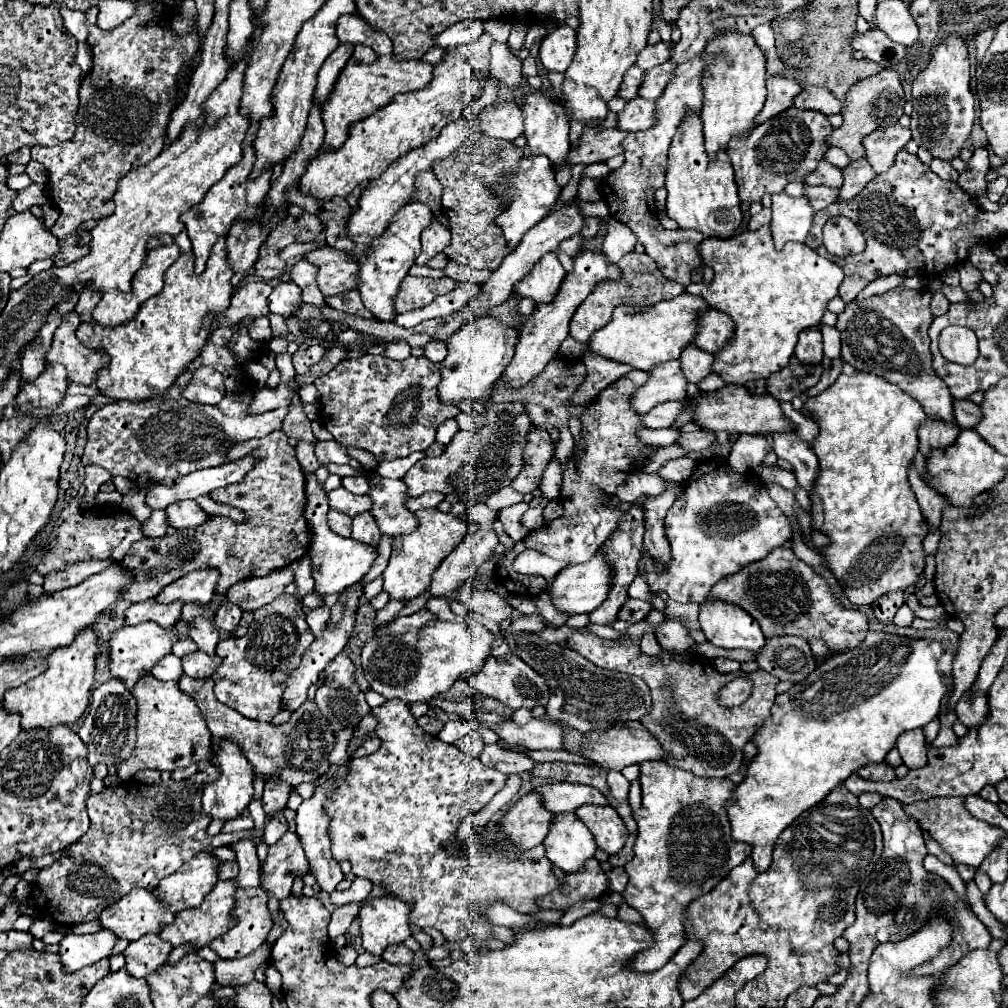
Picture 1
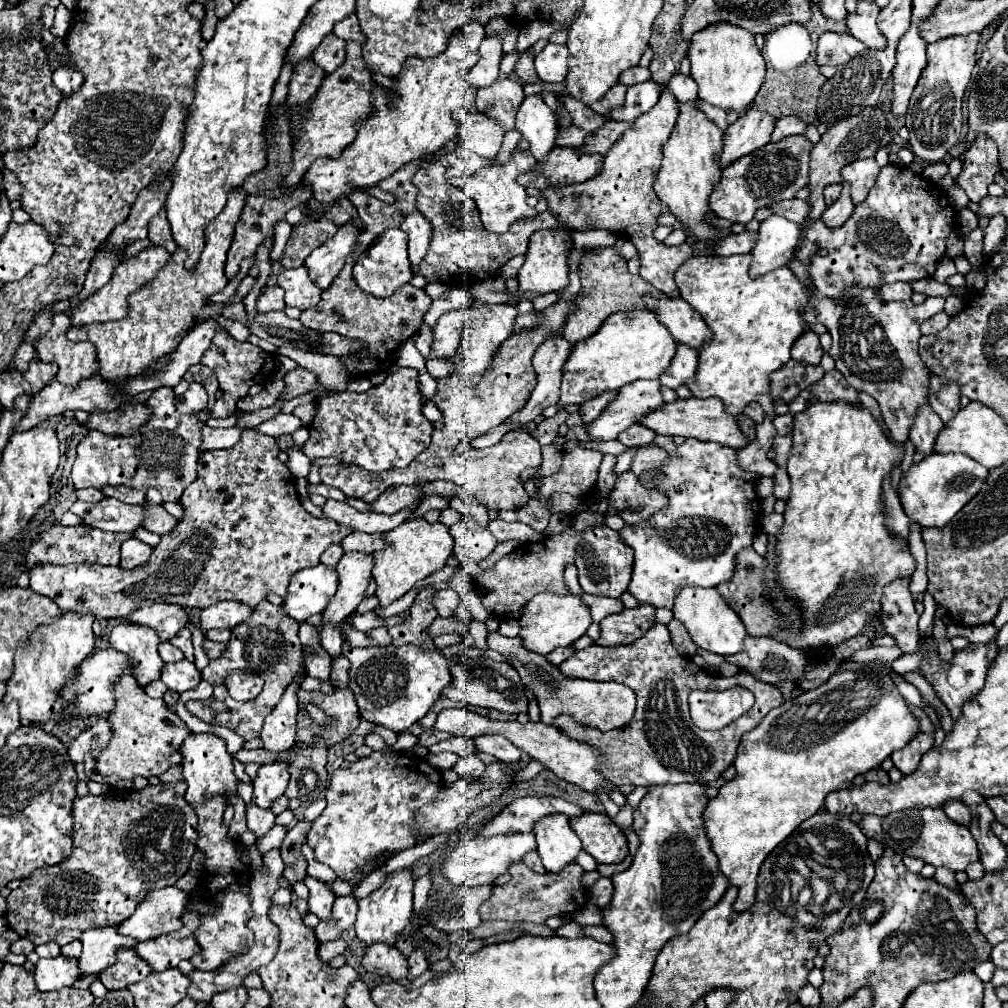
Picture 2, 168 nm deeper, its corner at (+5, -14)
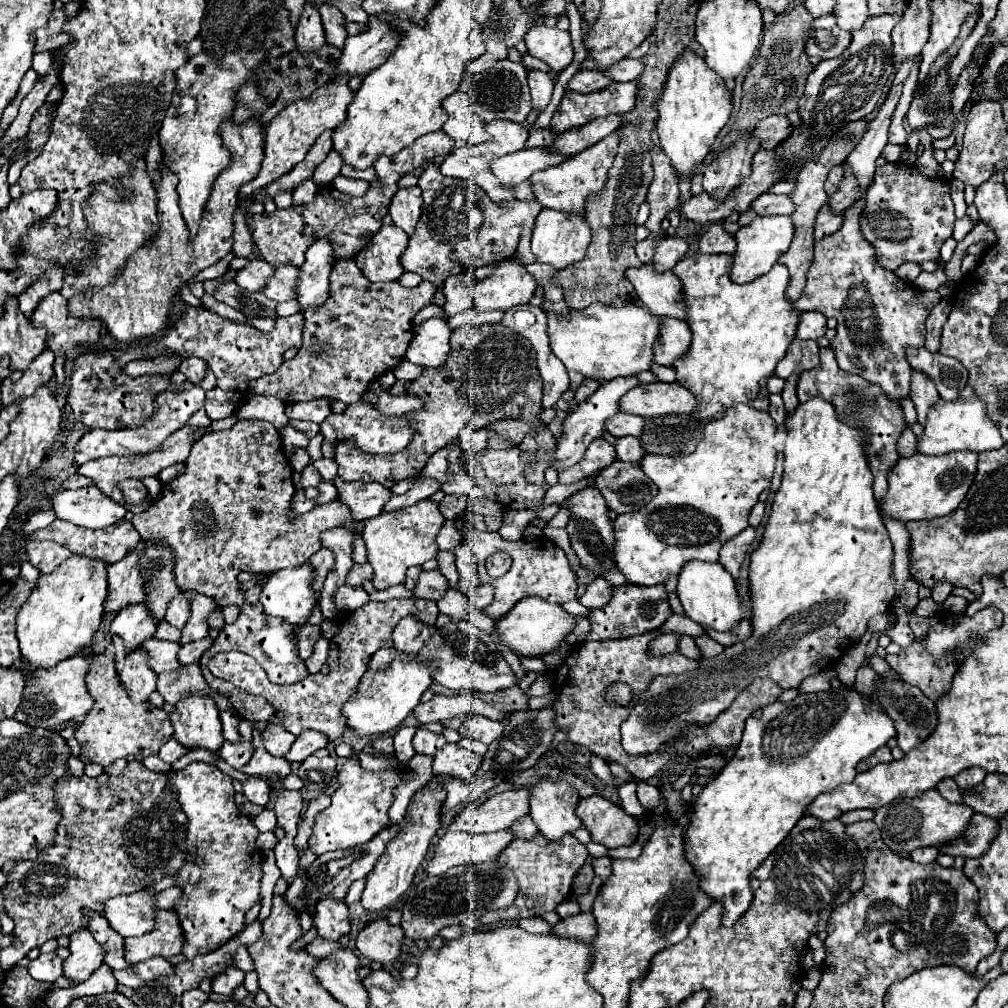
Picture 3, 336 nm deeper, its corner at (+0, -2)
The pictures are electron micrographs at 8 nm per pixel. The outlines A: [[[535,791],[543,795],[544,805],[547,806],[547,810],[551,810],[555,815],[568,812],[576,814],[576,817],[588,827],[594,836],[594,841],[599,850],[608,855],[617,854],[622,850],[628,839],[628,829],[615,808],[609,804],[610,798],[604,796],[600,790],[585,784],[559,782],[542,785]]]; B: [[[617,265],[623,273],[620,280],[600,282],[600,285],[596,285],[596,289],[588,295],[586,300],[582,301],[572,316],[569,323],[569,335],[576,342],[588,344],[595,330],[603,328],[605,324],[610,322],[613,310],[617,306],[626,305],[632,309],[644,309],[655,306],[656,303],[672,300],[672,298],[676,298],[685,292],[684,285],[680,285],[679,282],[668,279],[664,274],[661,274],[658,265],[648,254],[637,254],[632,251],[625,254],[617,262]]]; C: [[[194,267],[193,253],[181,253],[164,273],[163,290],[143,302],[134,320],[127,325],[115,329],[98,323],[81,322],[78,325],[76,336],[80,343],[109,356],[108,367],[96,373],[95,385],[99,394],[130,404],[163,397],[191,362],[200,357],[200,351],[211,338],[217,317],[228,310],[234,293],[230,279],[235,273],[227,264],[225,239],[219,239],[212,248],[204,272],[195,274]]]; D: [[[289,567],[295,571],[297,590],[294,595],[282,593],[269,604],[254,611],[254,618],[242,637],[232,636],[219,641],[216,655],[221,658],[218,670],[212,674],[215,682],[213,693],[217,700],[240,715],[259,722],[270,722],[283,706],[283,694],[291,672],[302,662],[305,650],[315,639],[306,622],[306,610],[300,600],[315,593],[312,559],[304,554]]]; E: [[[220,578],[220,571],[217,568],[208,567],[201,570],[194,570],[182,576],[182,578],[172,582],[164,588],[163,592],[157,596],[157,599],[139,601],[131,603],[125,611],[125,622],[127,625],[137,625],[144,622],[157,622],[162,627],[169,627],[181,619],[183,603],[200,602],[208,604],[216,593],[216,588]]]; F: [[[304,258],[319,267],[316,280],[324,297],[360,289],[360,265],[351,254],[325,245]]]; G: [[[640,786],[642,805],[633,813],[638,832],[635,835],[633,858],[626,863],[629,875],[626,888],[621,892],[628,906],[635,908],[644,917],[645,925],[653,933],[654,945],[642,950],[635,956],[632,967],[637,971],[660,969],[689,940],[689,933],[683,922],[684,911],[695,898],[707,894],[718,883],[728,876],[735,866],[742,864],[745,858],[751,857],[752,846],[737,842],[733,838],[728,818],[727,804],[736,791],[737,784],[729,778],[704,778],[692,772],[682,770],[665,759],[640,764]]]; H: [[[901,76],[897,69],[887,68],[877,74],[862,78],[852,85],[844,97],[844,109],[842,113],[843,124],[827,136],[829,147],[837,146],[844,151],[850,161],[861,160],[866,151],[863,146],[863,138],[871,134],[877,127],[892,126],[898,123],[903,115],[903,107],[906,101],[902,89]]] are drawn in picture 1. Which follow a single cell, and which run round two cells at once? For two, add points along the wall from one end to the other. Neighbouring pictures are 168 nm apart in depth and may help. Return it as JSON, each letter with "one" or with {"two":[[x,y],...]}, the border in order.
{"A":{"two":[[609,805],[585,803],[572,812]]},"B":"one","C":"one","D":"one","E":{"two":[[156,600],[170,602],[179,599],[183,602]]},"F":"one","G":"one","H":"one"}

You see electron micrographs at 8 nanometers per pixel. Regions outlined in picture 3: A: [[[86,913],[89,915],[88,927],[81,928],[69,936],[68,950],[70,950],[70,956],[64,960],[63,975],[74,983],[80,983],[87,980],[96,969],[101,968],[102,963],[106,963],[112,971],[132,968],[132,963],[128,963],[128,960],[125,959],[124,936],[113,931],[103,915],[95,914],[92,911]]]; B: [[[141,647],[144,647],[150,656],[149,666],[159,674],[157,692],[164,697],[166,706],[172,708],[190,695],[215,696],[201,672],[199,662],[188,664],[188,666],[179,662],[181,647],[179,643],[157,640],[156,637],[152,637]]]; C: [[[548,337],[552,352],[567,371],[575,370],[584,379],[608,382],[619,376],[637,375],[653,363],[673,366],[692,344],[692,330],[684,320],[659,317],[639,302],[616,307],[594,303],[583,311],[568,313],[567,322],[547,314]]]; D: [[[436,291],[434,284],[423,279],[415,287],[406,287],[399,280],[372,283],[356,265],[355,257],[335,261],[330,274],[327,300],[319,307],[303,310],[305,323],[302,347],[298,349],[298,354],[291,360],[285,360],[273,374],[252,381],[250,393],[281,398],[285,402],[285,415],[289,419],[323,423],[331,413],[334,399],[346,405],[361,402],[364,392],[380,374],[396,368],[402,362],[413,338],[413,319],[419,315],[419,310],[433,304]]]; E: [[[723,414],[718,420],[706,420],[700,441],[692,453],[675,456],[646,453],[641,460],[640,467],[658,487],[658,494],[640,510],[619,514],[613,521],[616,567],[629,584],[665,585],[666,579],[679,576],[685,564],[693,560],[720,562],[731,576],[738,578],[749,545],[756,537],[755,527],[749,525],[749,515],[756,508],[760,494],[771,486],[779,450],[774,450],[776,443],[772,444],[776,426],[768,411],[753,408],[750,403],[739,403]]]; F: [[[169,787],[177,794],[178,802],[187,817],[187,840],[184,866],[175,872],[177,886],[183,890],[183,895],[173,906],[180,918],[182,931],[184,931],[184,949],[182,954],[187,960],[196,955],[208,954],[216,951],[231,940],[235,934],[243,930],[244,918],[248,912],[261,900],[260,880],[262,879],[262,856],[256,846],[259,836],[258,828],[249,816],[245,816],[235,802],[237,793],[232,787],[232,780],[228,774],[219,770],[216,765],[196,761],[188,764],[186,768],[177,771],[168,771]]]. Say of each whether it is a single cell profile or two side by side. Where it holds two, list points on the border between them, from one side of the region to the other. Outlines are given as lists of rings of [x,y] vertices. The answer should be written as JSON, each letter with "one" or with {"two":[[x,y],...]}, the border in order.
{"A":{"two":[[87,927],[93,937],[103,947],[103,962]]},"B":{"two":[[184,667],[178,670],[164,671],[159,674]]},"C":{"two":[[660,317],[659,337],[656,340],[653,352],[654,362]]},"D":{"two":[[334,398],[332,396],[320,396],[305,401],[285,404]]},"E":{"two":[[748,524],[719,550],[718,561]]},"F":"one"}

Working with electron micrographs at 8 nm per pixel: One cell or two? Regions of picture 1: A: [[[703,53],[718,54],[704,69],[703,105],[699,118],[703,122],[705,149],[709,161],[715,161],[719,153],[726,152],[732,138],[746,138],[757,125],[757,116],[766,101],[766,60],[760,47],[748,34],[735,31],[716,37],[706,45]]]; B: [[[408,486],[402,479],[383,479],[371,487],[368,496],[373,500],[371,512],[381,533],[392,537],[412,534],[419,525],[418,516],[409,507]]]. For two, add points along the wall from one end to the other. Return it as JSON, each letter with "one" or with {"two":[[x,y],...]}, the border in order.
{"A":"one","B":"one"}

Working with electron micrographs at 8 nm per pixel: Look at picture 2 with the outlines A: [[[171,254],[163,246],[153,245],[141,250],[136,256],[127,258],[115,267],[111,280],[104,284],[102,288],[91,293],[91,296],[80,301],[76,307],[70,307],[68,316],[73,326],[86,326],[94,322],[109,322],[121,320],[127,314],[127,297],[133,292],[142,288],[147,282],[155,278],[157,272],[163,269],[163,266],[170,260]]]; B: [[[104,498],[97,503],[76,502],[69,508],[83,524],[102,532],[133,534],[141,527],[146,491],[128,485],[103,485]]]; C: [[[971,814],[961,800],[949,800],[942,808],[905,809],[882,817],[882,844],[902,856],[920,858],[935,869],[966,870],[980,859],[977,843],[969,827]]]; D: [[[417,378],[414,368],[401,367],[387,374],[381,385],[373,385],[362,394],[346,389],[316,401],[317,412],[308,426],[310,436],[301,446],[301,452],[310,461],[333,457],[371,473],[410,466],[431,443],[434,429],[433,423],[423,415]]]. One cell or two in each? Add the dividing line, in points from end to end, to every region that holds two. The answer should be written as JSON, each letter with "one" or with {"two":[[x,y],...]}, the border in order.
{"A":"one","B":{"two":[[104,497],[114,497],[125,503],[141,505]]},"C":{"two":[[942,808],[942,811],[950,819],[967,827]]},"D":"one"}

